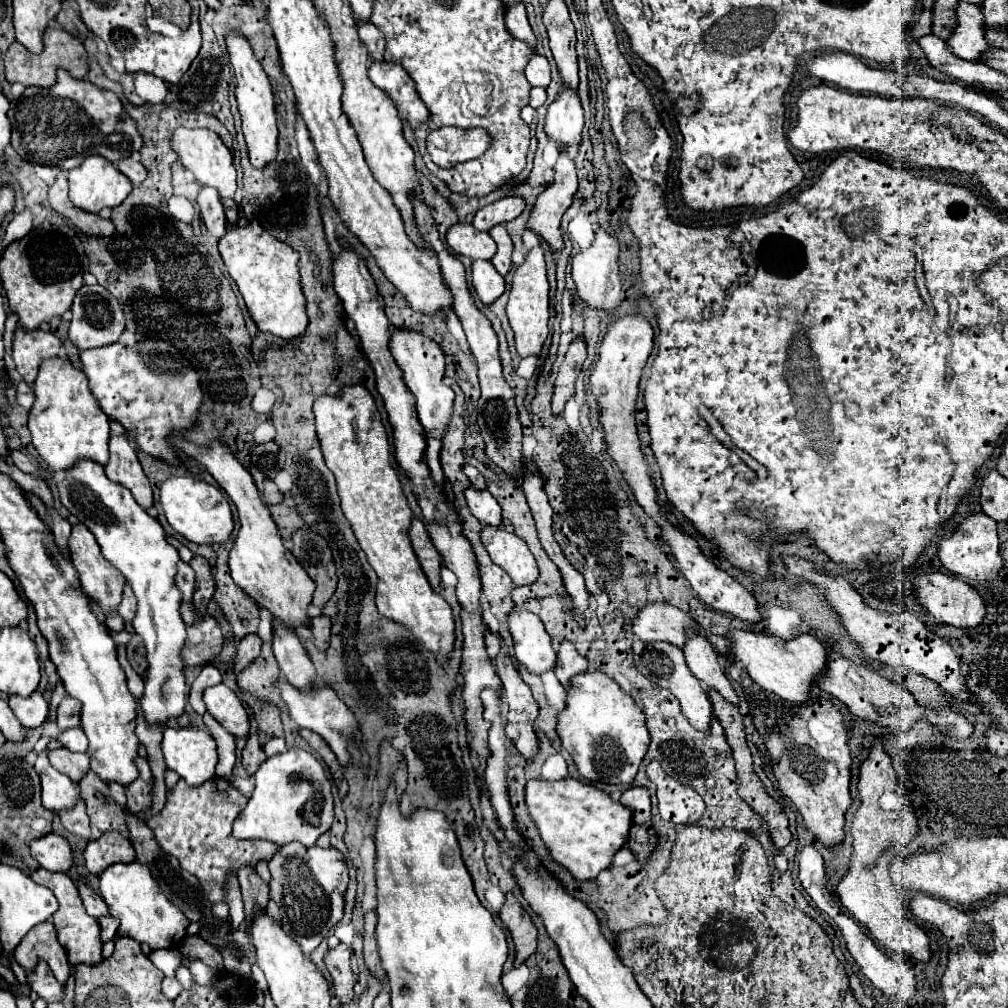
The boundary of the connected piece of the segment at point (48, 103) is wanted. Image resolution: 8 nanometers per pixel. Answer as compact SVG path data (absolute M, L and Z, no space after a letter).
M58 69L58 81L50 89L26 87L24 95L12 103L8 117L14 133L12 147L32 165L62 167L68 171L78 167L88 155L102 155L112 163L118 161L118 169L132 185L140 185L146 179L146 167L130 157L134 151L140 151L142 137L136 121L126 113L118 95L90 81L74 79L66 69Z

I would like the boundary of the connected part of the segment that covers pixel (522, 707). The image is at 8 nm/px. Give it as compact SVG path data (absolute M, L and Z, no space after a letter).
M500 653L494 661L496 673L504 685L504 697L508 703L508 723L506 735L520 751L522 757L530 759L538 753L538 737L534 733L534 721L538 717L538 703L532 697L530 687L522 681L516 671L516 665L508 655Z

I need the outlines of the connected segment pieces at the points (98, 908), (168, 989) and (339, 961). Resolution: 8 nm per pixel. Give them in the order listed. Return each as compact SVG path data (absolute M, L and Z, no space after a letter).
M78 883L78 891L80 891L82 903L84 903L88 915L92 915L92 917L96 917L96 919L102 917L102 915L108 915L106 903L102 901L102 897L100 897L92 887L88 887L86 883Z
M166 977L166 979L162 981L162 991L164 991L164 995L166 995L168 999L174 1001L174 999L180 995L182 985L180 985L180 981L178 981L176 977Z
M338 945L334 949L330 949L324 957L324 963L332 975L332 985L334 985L334 995L342 1001L342 1003L350 1003L352 995L354 995L354 971L350 965L350 957L352 957L352 949L348 945Z

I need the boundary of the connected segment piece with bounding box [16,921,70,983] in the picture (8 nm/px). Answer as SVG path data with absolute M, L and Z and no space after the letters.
M50 921L38 923L36 927L32 927L16 949L16 961L24 969L34 969L38 959L44 959L50 965L54 977L60 983L66 983L70 975L70 963L68 963L66 951L58 943L56 929Z

